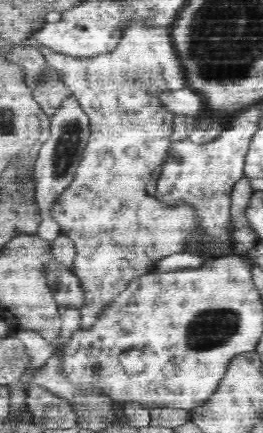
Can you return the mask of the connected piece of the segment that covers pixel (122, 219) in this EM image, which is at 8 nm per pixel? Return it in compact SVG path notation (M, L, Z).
M139 23L131 25L113 52L92 59L61 54L36 42L32 36L29 36L29 46L35 47L47 66L58 70L60 79L78 98L88 116L89 138L73 182L61 194L57 194L50 207L50 218L59 226L60 235L66 235L75 243L76 256L71 270L83 291L80 322L87 327L95 322L99 310L121 290L125 290L129 282L149 272L153 258L181 252L190 230L194 228L194 211L189 206L166 208L145 191L145 184L151 180L153 170L165 163L173 143L171 135L176 115L160 98L165 93L189 87L189 83L168 29L147 28Z

